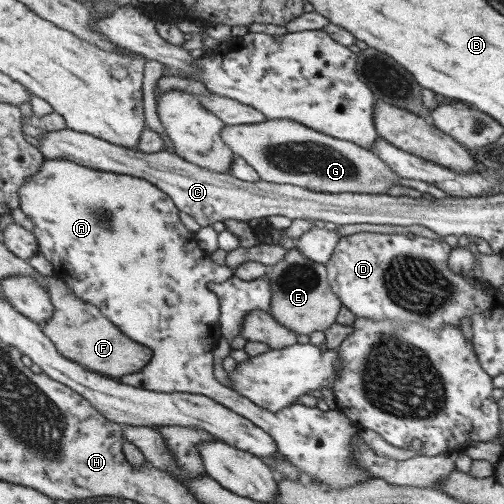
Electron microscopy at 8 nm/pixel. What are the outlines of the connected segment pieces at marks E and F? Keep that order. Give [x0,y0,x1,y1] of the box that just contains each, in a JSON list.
[[265,250,341,334],[41,275,151,380]]

